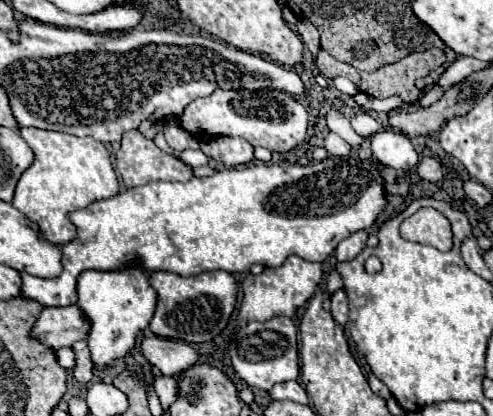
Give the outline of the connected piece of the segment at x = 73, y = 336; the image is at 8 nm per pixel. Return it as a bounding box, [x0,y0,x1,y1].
[31,306,89,350]

